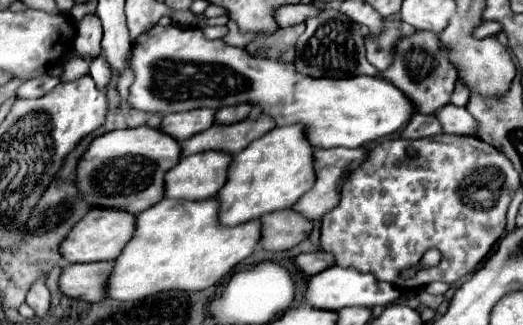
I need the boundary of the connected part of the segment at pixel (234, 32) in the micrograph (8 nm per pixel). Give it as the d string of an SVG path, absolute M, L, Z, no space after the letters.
M228 21L226 27L228 27L228 33L226 33L226 37L222 37L222 41L224 41L226 45L232 45L232 47L246 47L250 41L256 39L256 37L252 37L252 35L246 37L244 33L240 33L240 29L234 25L234 21Z

